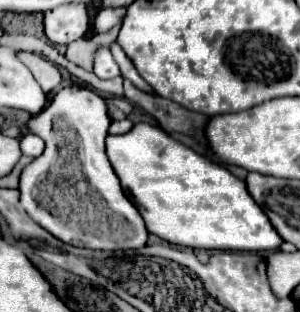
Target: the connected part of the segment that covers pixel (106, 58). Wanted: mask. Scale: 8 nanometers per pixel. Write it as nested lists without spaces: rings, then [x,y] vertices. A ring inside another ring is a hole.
[[[99,49],[95,55],[95,75],[101,79],[111,79],[119,75],[119,67],[109,49]]]

